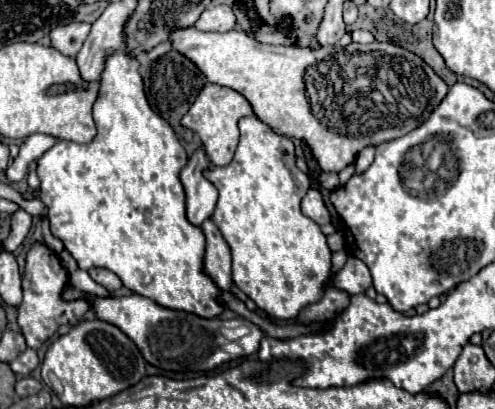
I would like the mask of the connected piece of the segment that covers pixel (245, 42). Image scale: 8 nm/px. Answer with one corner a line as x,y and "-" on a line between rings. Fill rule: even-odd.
176,27
170,31
170,43
172,43
172,49
176,49
178,53
182,53
186,59
190,59
198,69
200,73
210,81
210,83
218,83
218,85
224,85
224,87
232,87
234,91
242,93
256,117
260,117
264,123
272,125
272,129
276,129
276,133
284,133
286,137
294,137
294,139
302,139
308,143
308,147
312,149
318,165
322,171
334,171
338,173
340,169
344,169
346,165
350,165
354,161
354,155
358,151
362,151
366,145
380,145
384,141
390,141
390,139
396,139
396,137
402,137
404,133
416,129
418,125
422,125
426,119
428,119
428,113
432,113
432,109
436,109
436,105
446,97
448,93
448,87
446,83
432,71
432,67
428,67
420,57
416,57
414,53
408,53
404,47
398,47
394,43
370,43
370,45
360,45
360,43
352,43
348,47
340,47
340,45
334,45
332,49
330,47
322,47
318,51
312,51
312,49
300,49
300,47
274,47
274,45
264,45
264,43
258,43
254,37
246,35
244,31
226,31
226,33
204,33
204,31
198,31
196,27
-
340,59
344,59
346,63
342,65
340,69

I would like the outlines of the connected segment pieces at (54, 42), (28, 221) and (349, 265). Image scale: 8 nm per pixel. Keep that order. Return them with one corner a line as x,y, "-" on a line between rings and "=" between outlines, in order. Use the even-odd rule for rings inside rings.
90,23
58,25
48,33
50,47
54,47
56,51
60,51
66,57
76,57
78,51
82,49
82,43
88,37
88,33
90,33
=
24,209
16,211
16,213
12,215
12,231
10,231
10,235
8,235
6,243
4,243
6,249
8,249
8,251
14,251
14,249
24,241
24,237
26,237
28,231
30,231
30,227
32,227
32,215
26,213
=
350,255
344,269
334,277
332,285
340,291
346,291
348,295
358,295
372,285
372,277
368,273
368,267
360,259

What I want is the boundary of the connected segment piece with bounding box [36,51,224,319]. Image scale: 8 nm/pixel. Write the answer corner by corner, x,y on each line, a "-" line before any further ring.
116,51
106,57
98,99
94,103
94,123
98,133
86,145
58,141
38,159
36,173
40,177
40,201
48,207
52,235
64,243
80,269
110,269
128,289
156,301
162,307
182,309
206,319
218,317
224,309
216,301
220,291
202,271
204,235
194,225
188,225
184,189
178,177
182,159
188,159
188,155
172,127
148,105
138,69
140,61
124,51

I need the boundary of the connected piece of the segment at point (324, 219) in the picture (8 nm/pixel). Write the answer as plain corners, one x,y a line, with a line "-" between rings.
310,189
306,193
306,197
302,199
302,213
306,217
310,217
312,221
316,221
318,225
330,223
330,213
328,213
324,199
322,199
322,193
318,189

